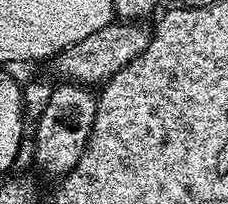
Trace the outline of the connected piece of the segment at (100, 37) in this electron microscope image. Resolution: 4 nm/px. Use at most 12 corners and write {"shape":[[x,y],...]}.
{"shape":[[111,23],[51,58],[65,83],[100,86],[147,47],[148,24]]}

